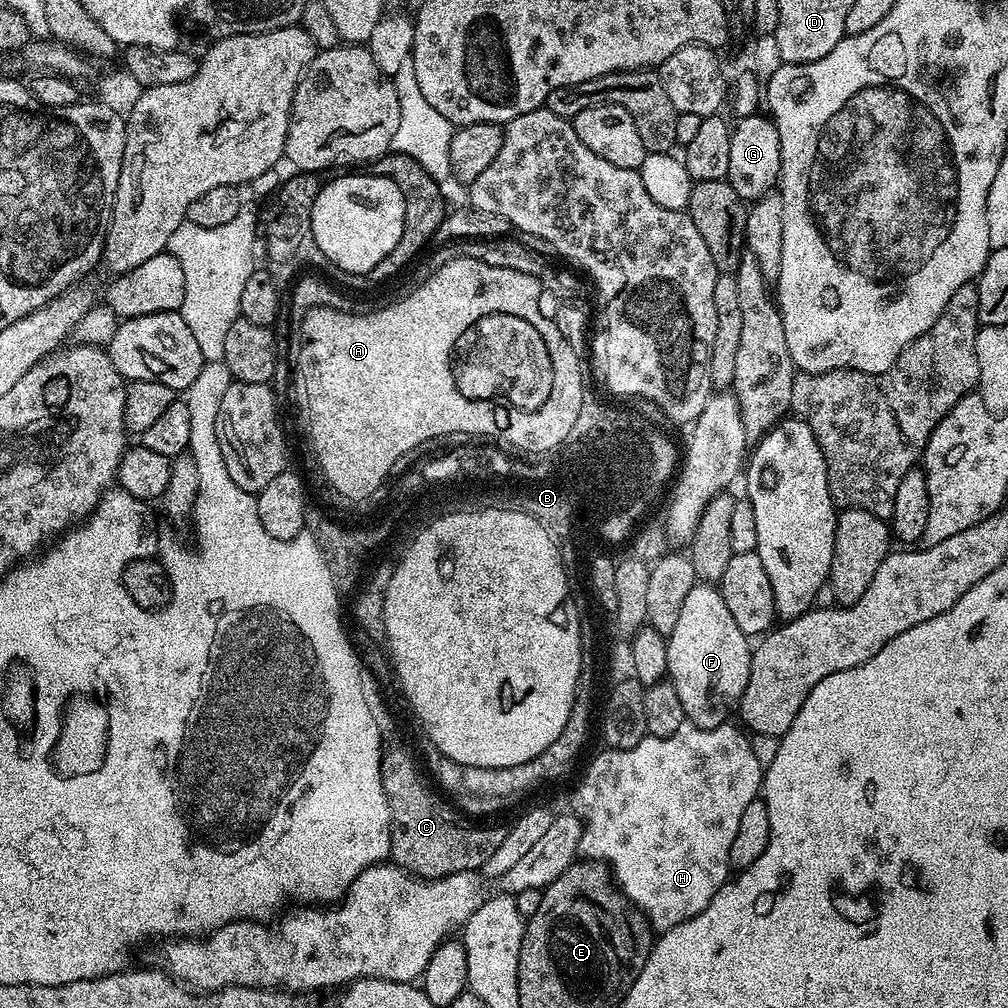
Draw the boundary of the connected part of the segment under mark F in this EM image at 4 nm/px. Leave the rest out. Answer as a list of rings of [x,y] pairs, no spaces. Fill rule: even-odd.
[[[697,582],[690,594],[686,594],[686,602],[682,602],[682,611],[678,613],[678,623],[666,639],[667,679],[674,690],[678,690],[687,723],[700,728],[717,728],[725,723],[728,715],[737,711],[746,690],[752,648],[749,637],[738,630],[730,610],[726,610],[719,587],[708,582]]]

